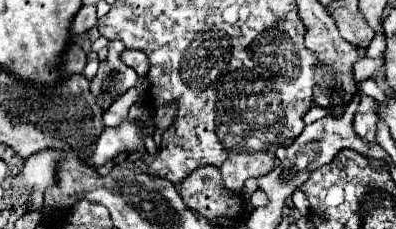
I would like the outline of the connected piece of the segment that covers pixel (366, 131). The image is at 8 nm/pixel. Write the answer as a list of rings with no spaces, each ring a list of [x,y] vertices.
[[[362,95],[362,101],[356,109],[356,115],[354,115],[354,131],[360,139],[366,139],[370,143],[376,143],[376,127],[378,123],[378,117],[376,117],[376,101],[372,97],[366,97]]]

